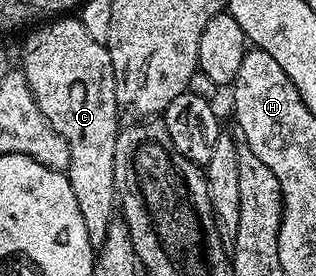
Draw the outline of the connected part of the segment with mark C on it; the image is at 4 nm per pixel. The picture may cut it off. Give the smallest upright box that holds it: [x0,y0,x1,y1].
[21,17,121,249]

